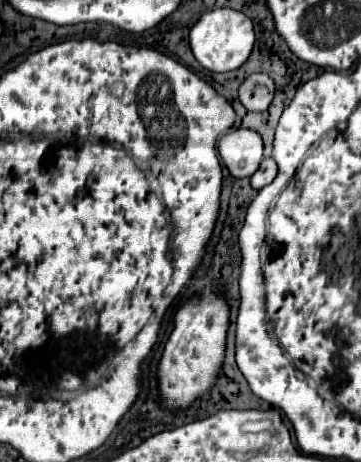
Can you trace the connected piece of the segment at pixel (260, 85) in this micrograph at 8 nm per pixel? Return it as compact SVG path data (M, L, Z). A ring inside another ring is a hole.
M252 74L242 82L238 98L246 110L264 112L272 104L274 92L276 92L274 80L268 74Z

